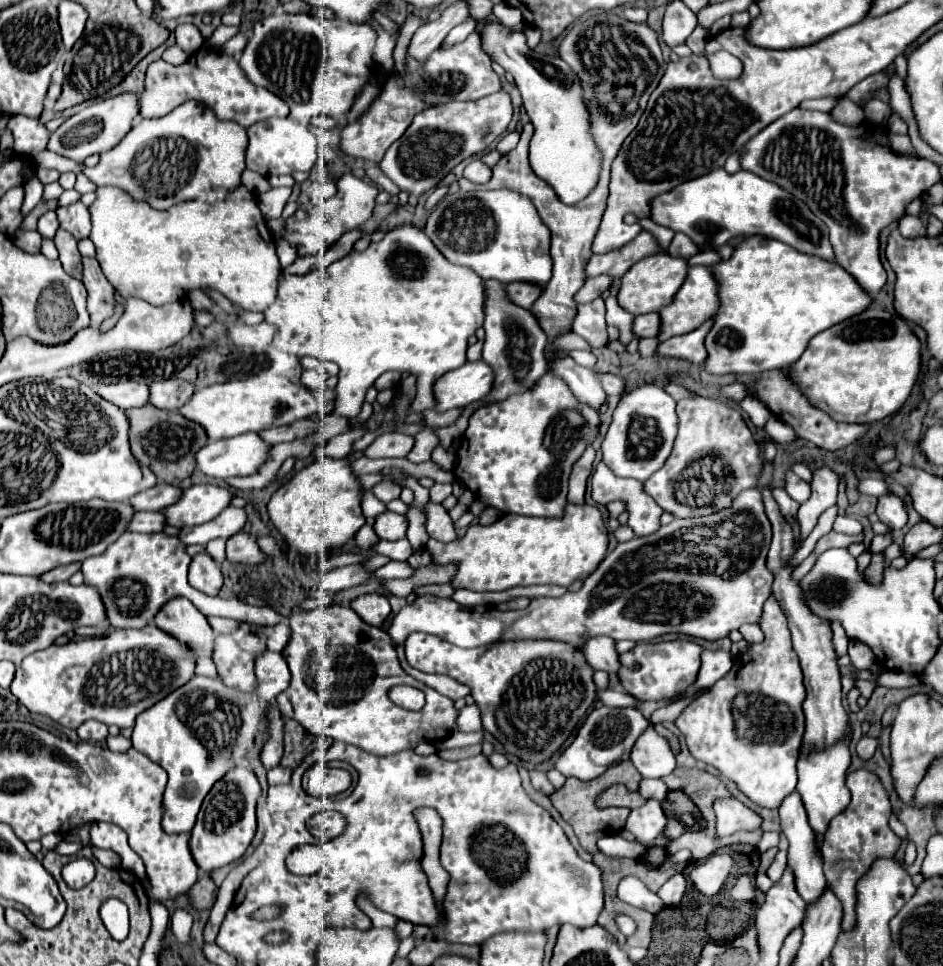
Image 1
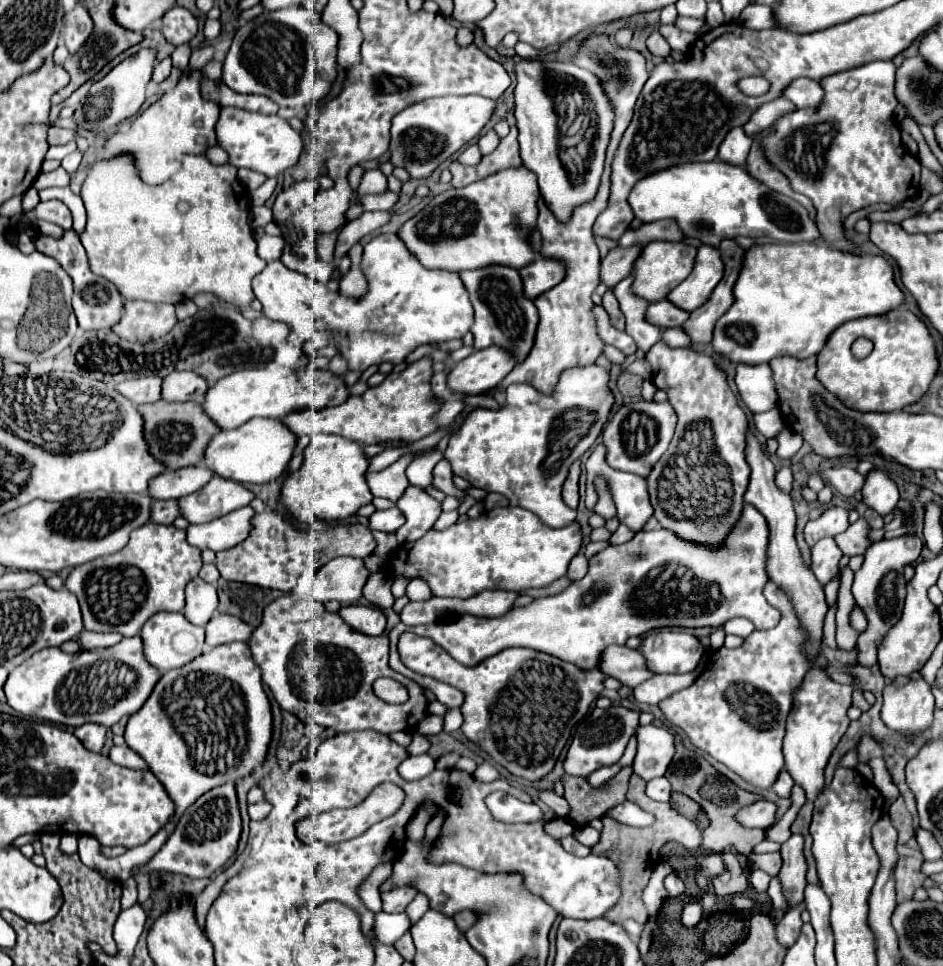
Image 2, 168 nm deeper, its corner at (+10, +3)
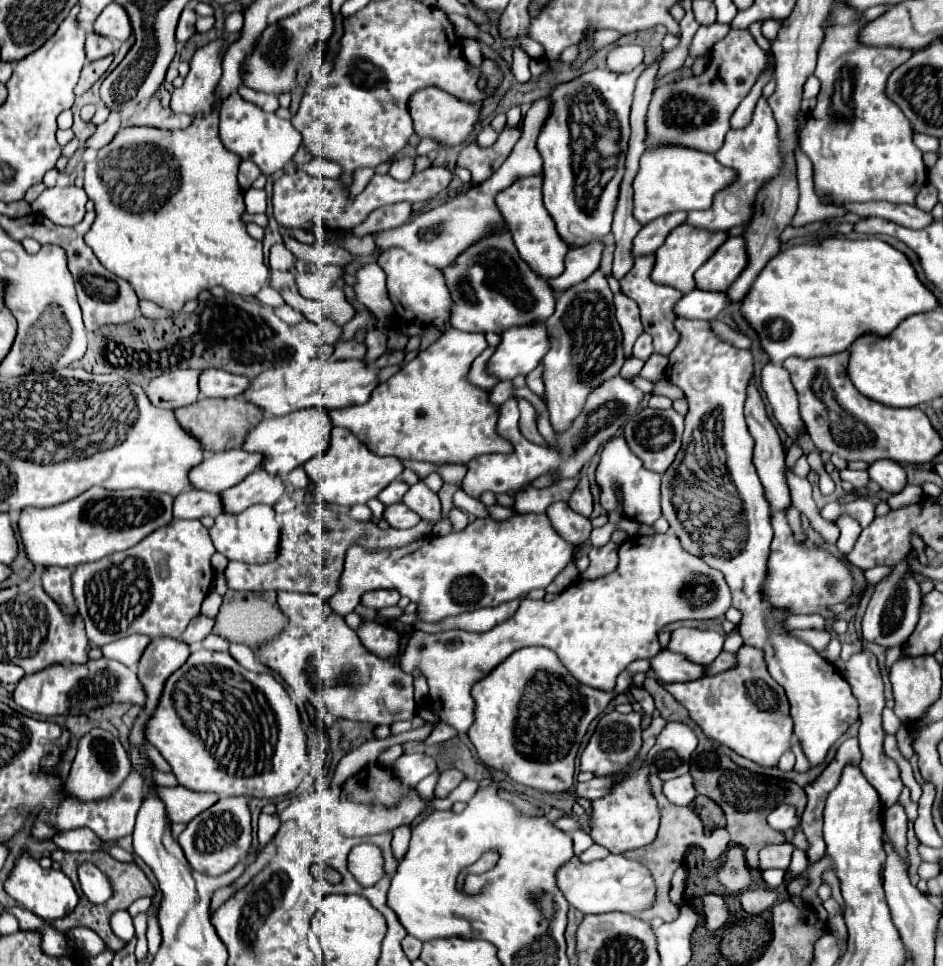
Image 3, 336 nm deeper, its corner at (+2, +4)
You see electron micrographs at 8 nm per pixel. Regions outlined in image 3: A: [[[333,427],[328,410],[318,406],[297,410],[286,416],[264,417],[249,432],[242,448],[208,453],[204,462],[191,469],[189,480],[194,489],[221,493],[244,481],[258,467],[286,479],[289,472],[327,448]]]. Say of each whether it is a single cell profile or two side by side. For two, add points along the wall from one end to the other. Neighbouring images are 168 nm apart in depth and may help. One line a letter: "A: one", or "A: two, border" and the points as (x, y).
A: two, border (241, 448), (256, 450), (261, 453), (263, 460), (259, 464), (260, 466)

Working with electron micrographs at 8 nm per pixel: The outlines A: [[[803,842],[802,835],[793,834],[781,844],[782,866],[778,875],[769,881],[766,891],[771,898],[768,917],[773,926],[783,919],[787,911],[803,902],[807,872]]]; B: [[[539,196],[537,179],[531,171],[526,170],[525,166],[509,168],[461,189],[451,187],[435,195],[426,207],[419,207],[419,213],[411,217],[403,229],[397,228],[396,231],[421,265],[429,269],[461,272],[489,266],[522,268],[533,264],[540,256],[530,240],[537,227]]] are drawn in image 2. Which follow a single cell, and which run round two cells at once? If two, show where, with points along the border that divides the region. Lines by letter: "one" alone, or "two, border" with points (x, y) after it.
A: two, border (777, 875), (786, 905), (783, 908), (771, 907)
B: one

